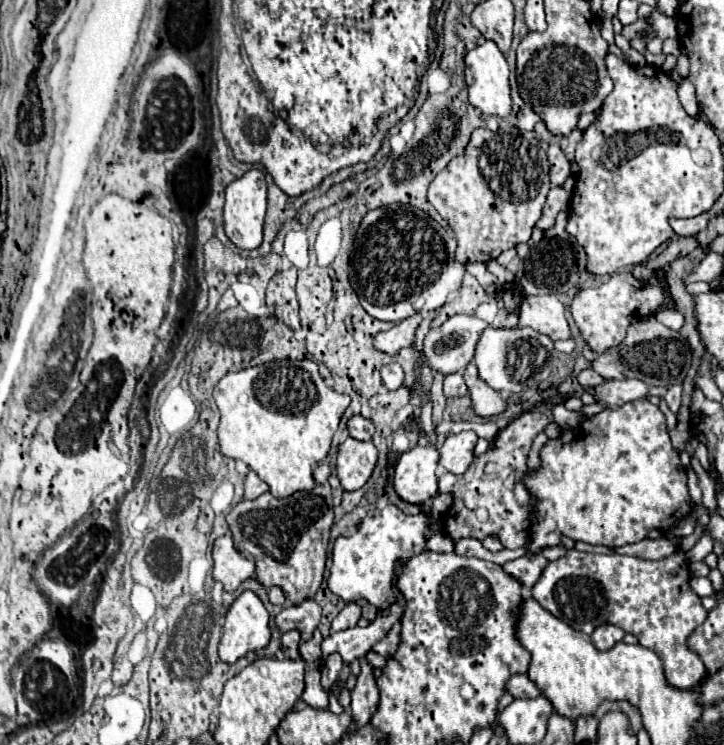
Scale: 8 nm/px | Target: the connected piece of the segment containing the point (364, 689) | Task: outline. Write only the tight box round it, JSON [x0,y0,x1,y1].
[352,656,380,728]

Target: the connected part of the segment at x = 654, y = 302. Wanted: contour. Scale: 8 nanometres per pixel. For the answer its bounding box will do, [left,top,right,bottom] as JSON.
[572,272,666,354]

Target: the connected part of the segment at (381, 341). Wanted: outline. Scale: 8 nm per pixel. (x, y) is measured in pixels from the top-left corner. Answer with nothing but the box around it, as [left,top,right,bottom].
[374,314,422,354]

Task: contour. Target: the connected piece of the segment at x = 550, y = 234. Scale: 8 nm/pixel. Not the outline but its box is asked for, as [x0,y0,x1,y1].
[516,186,586,296]

